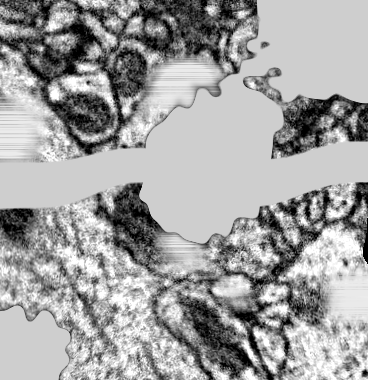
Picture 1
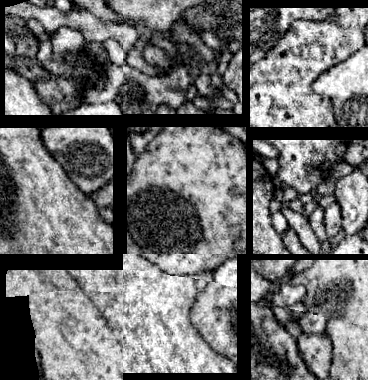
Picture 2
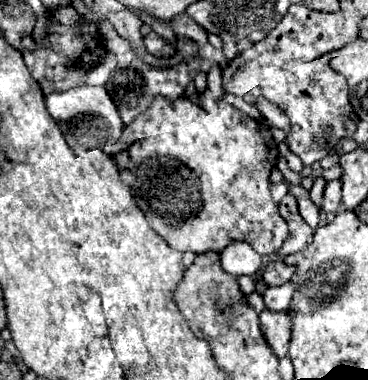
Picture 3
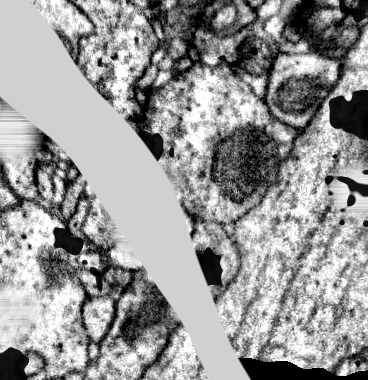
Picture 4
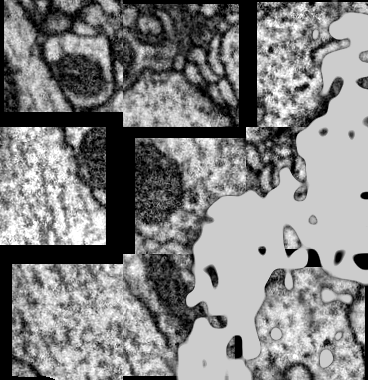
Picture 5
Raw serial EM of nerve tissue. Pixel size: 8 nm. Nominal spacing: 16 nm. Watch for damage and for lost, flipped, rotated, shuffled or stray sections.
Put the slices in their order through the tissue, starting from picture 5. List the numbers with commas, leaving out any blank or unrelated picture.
5, 1, 4, 2, 3

